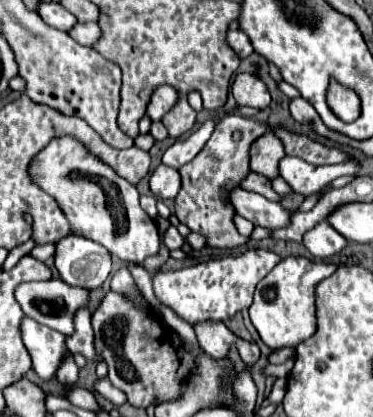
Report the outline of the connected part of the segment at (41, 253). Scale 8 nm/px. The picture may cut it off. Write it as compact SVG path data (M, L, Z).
M37 244L29 254L31 254L33 258L37 258L37 260L45 262L47 258L51 258L51 256L53 256L53 244Z

